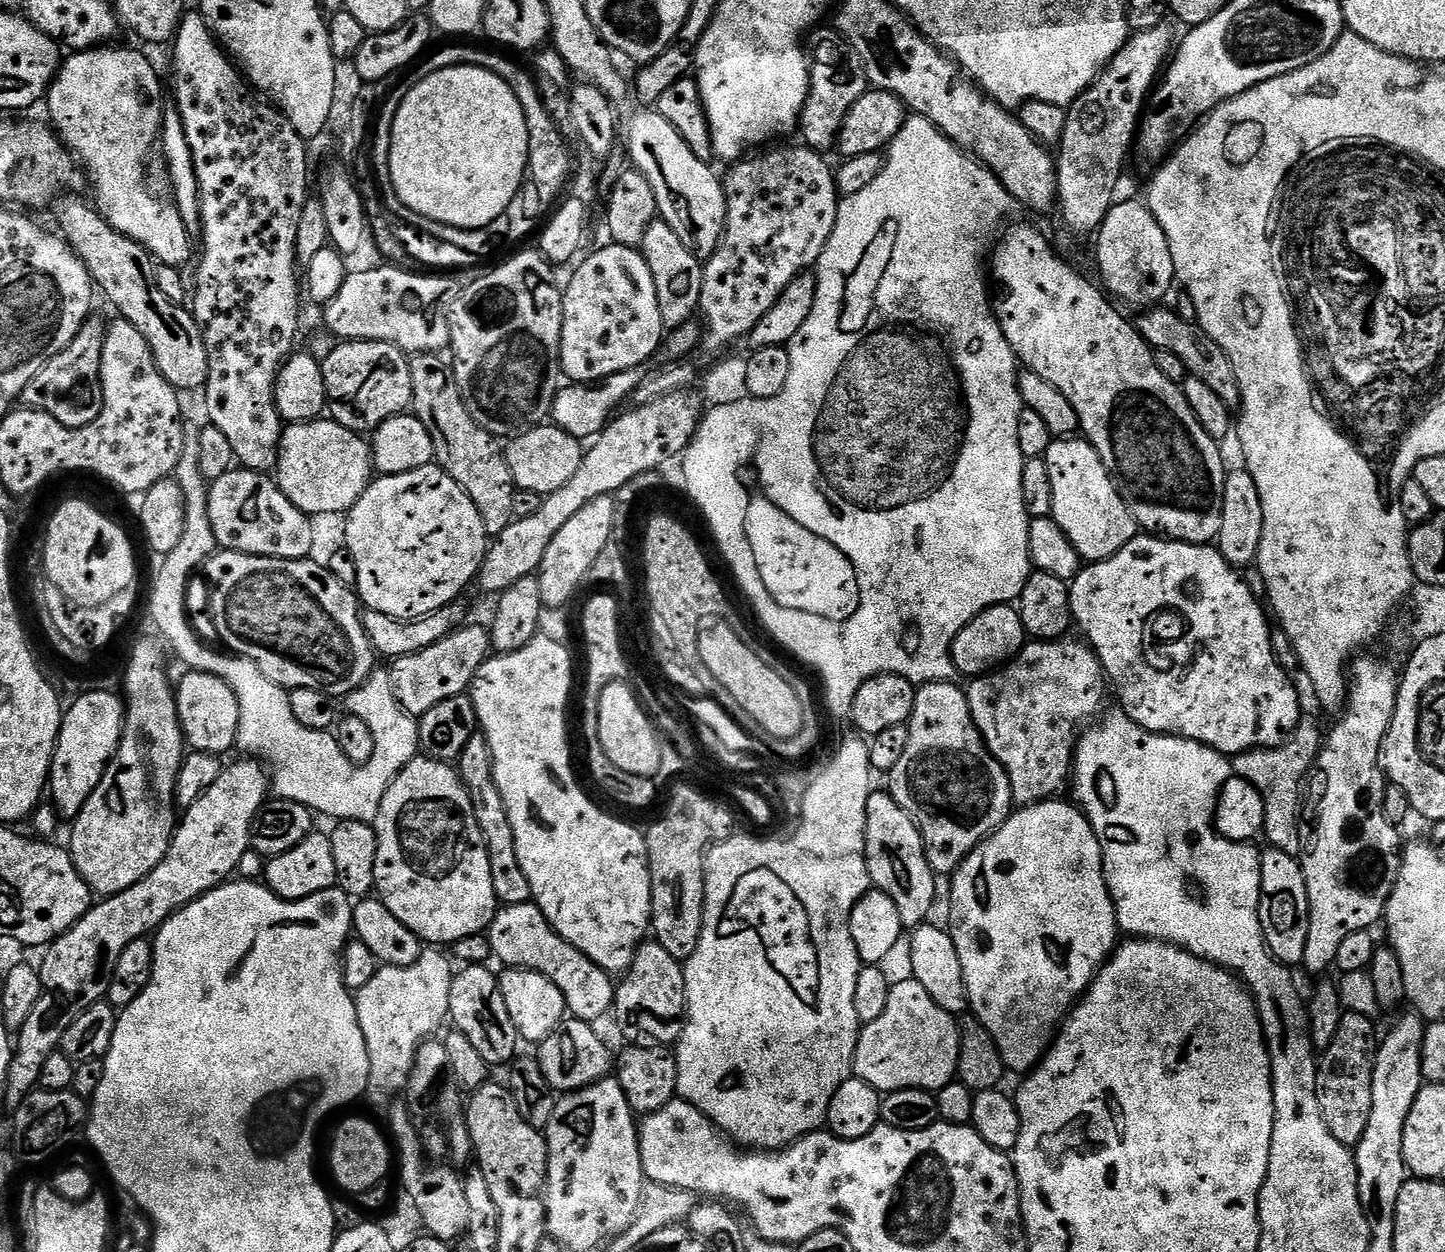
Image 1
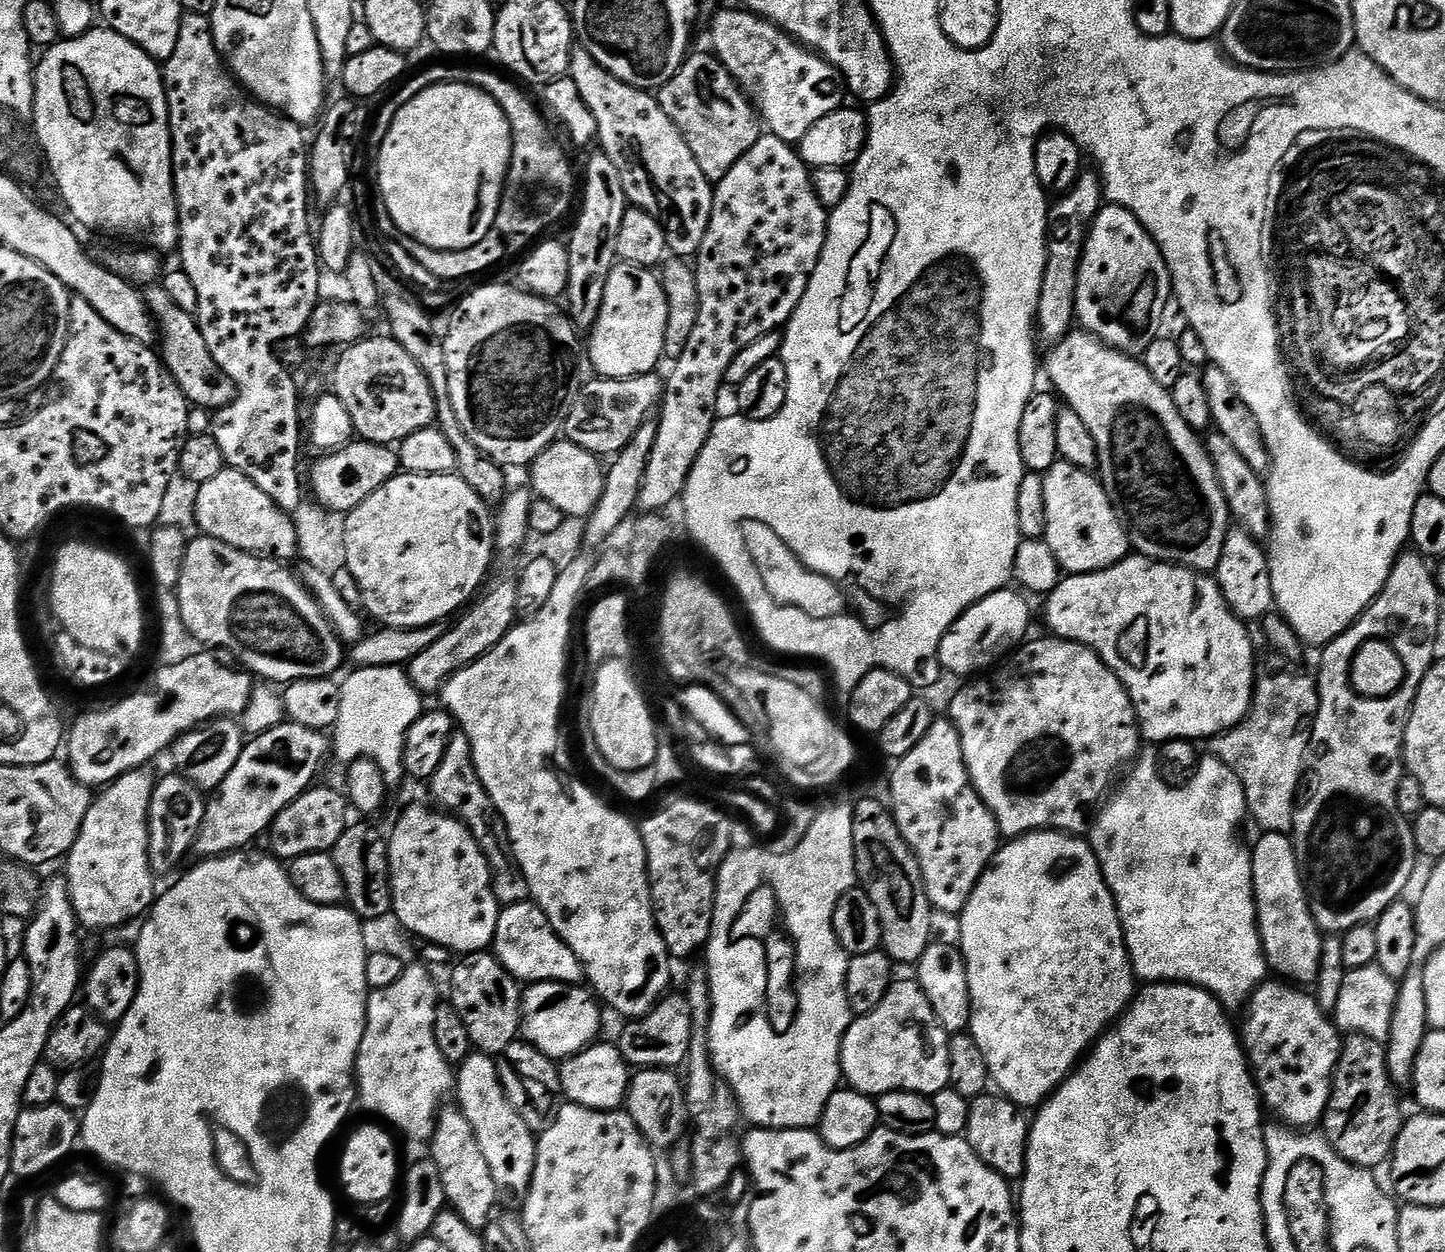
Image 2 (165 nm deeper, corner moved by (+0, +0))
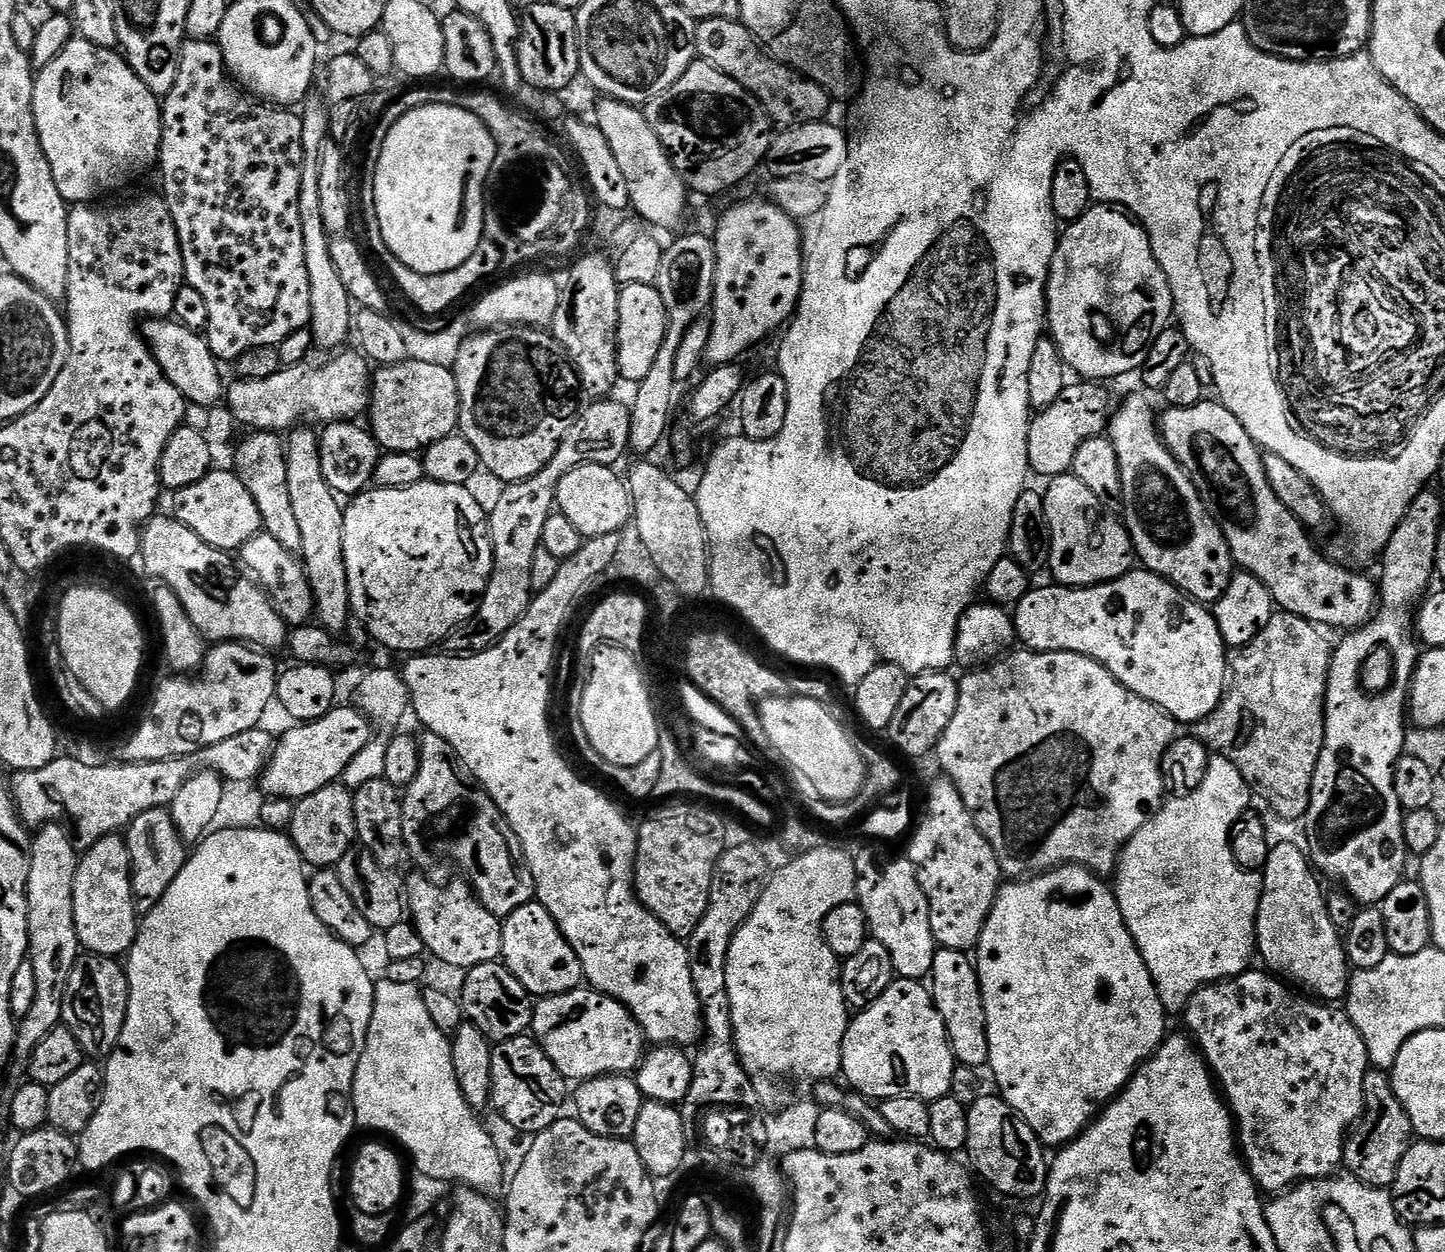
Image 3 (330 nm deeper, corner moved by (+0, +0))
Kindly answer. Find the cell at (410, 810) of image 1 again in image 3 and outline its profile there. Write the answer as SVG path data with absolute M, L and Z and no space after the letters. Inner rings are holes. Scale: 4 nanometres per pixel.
M412 876L406 884L406 908L425 949L435 958L465 969L495 964L502 956L502 920L490 914L463 879L439 888L424 876Z

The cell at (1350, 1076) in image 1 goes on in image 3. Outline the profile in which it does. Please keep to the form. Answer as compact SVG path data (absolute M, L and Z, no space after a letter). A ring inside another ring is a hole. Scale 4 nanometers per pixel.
M1370 1070L1364 1083L1364 1114L1344 1141L1344 1163L1347 1175L1358 1178L1372 1188L1391 1189L1398 1166L1406 1150L1414 1143L1412 1123L1392 1089L1392 1077L1384 1070Z

